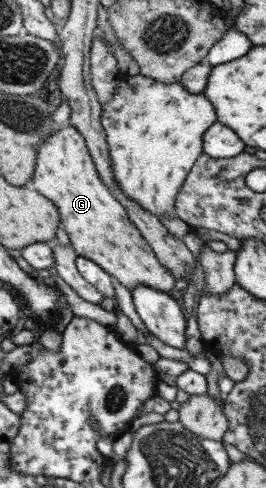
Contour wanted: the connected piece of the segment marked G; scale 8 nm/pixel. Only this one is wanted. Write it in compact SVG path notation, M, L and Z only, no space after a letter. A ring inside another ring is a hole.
M74 126L45 138L36 152L35 170L30 180L39 194L57 206L61 226L78 256L95 261L131 292L141 285L166 293L173 290L176 281L173 273L159 262L123 205L101 180L85 138Z

